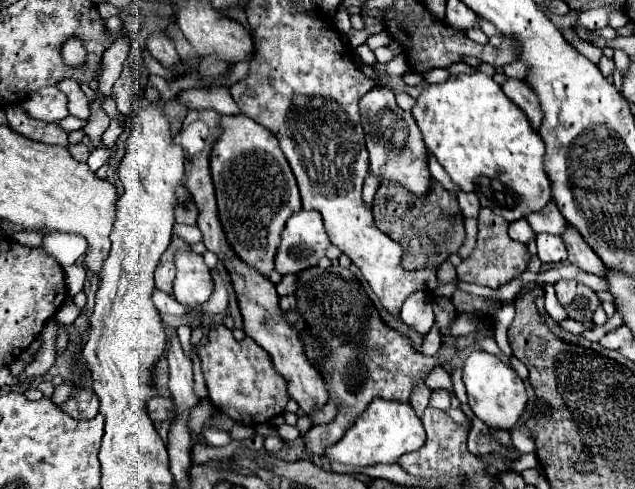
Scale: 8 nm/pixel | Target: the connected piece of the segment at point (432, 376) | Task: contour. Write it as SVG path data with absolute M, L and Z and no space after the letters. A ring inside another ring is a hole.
M434 367L434 371L428 371L428 379L424 379L424 383L430 389L448 389L452 393L452 381L450 375L442 369L442 367Z

